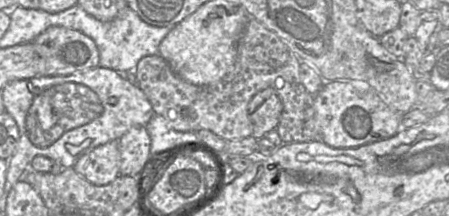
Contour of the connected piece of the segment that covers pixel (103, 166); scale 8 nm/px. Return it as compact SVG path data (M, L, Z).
M116 140L84 154L73 166L74 170L96 186L105 186L120 176L120 151Z

